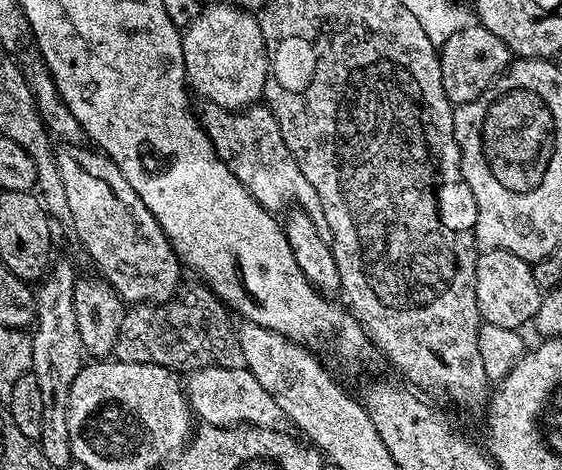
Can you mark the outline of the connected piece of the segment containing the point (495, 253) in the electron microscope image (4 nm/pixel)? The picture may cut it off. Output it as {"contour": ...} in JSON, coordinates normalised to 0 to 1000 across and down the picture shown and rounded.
{"contour":[[[861,532],[849,553],[849,630],[854,674],[861,685],[923,704],[961,666],[964,621],[950,604],[943,560],[899,532]]]}

